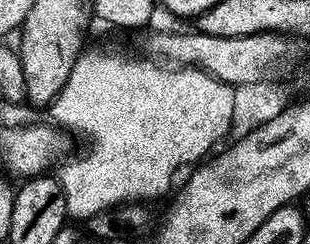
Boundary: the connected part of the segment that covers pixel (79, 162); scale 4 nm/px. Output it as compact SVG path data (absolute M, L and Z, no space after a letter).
M85 51L77 58L74 70L70 70L70 78L66 78L66 86L62 86L50 106L51 119L59 127L88 139L85 156L73 155L58 168L66 210L73 221L86 222L117 204L149 202L155 196L167 197L176 171L199 165L221 143L219 140L229 135L233 117L233 85L224 84L201 68L165 66L155 59L147 59L131 60L128 56Z

